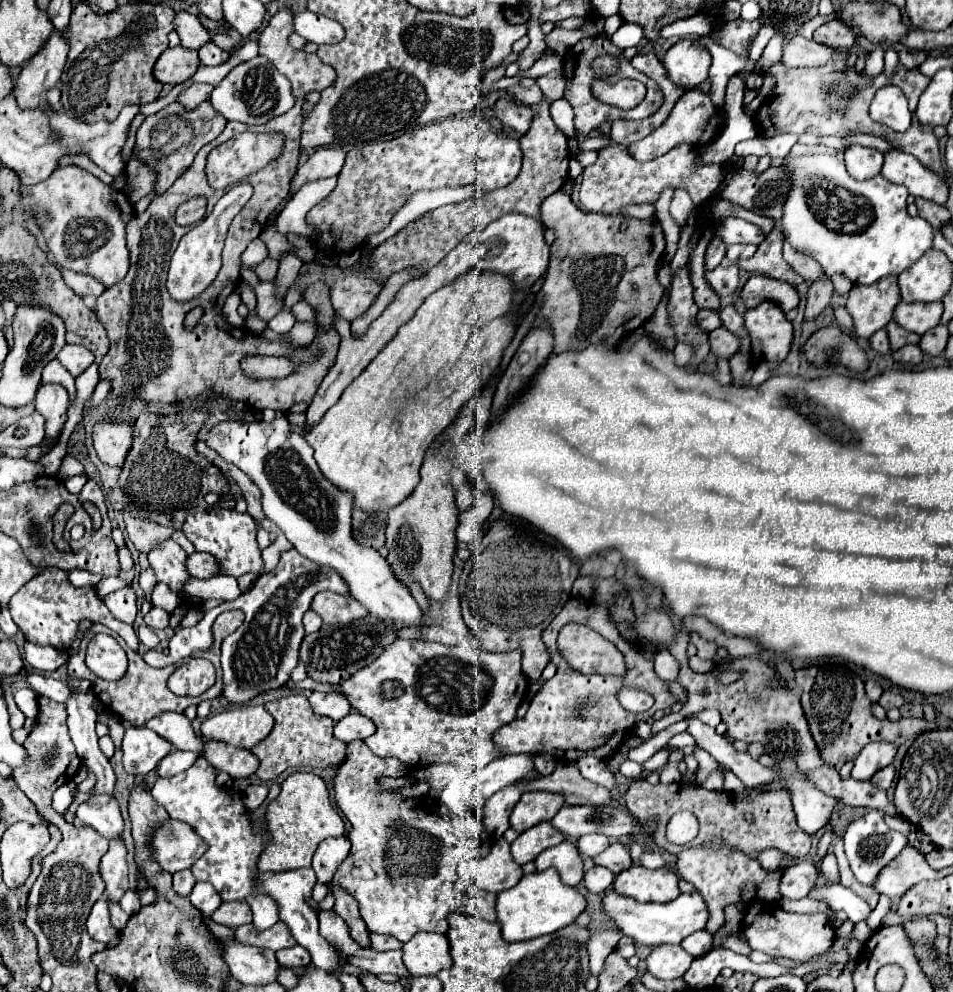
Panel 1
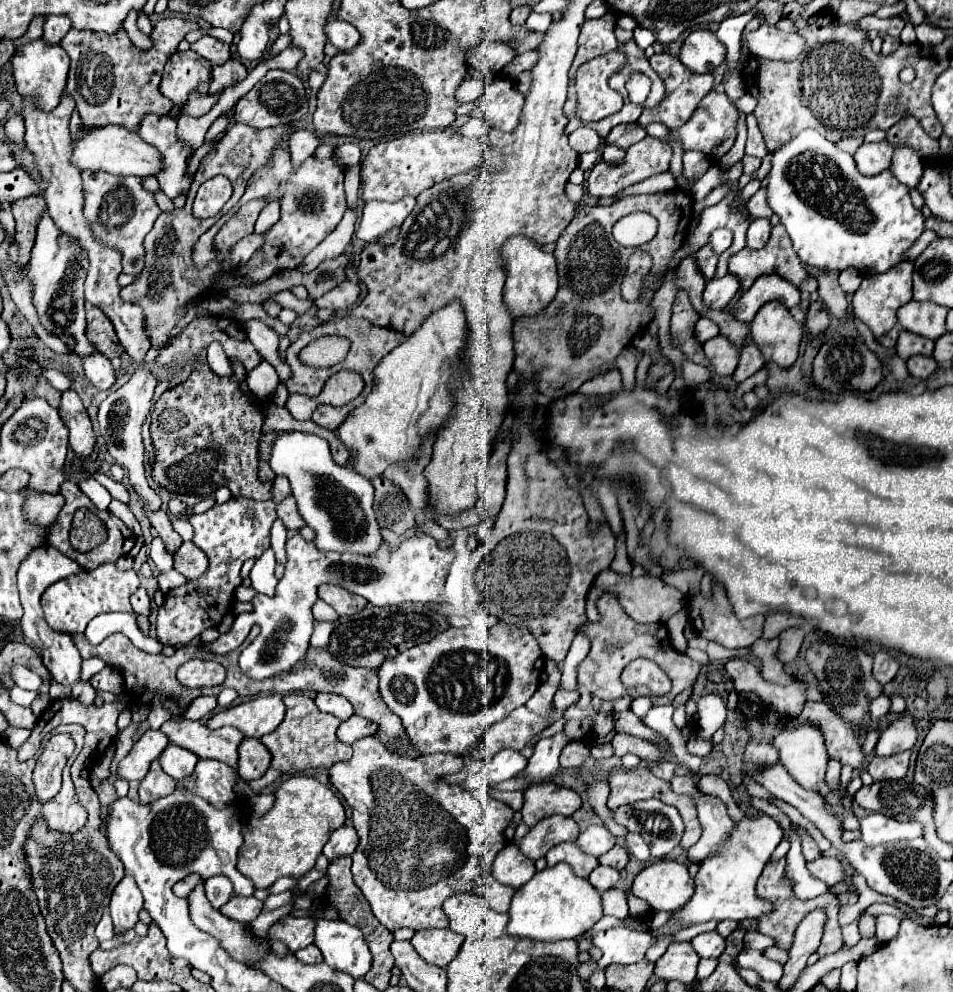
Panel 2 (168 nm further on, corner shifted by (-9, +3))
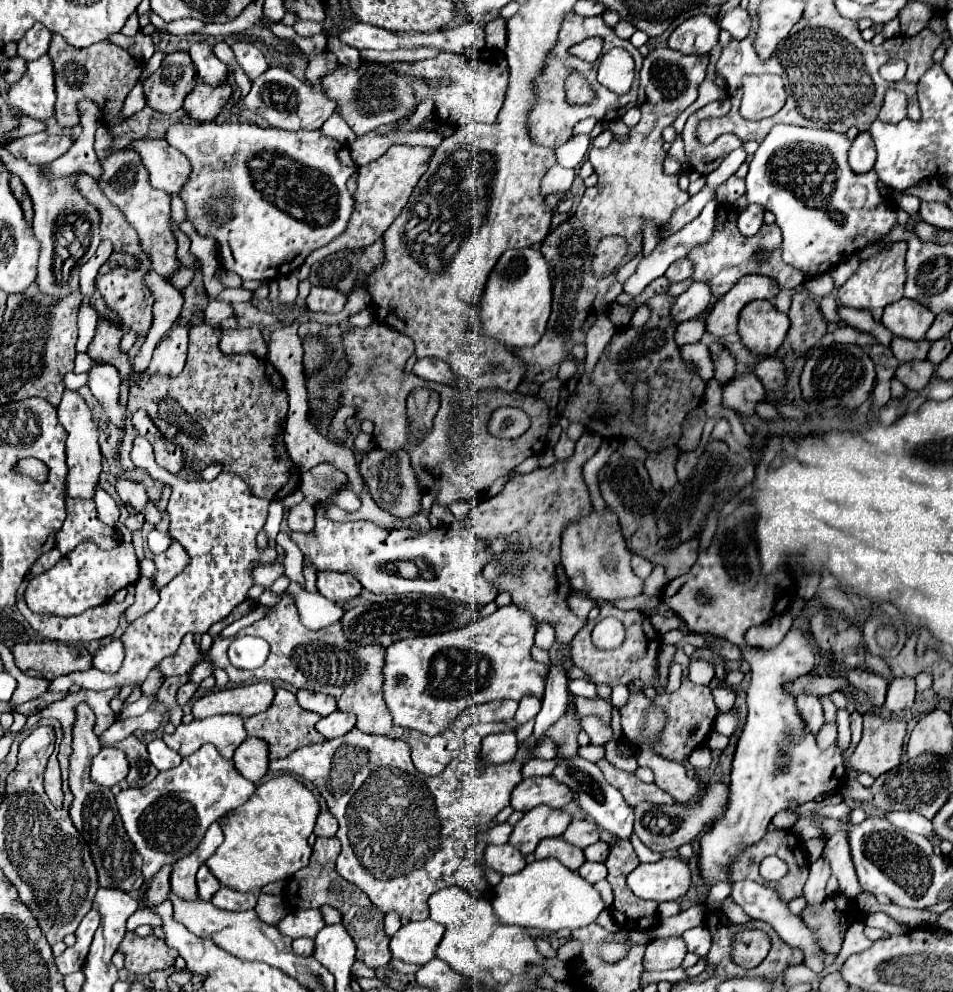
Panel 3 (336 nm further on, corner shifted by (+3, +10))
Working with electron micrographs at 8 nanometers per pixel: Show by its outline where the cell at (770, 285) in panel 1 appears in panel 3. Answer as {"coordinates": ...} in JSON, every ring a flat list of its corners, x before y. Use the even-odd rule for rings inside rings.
{"coordinates":[[748,275,740,279,724,297,716,301,712,313,706,319,706,331,724,337,738,329,738,315,742,307,754,299,774,299,780,285,764,275]]}

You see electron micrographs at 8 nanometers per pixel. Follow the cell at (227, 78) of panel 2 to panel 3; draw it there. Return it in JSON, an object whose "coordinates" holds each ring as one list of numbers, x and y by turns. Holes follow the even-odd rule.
{"coordinates":[[200,81,198,87,194,87,192,93,186,97,184,109,198,123,206,123,206,121,212,121,222,111,230,95,232,95,232,87,228,81,222,85,208,85]]}

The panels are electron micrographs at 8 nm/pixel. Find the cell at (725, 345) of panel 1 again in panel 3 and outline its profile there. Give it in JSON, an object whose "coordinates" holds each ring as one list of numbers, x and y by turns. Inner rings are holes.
{"coordinates":[[702,341,684,345,680,351,682,351,684,361,688,361,690,365,694,365,694,367,696,367,696,373,698,373,704,381,708,381,708,379,714,377,714,363,712,363,712,357,710,357,708,347,706,347]]}

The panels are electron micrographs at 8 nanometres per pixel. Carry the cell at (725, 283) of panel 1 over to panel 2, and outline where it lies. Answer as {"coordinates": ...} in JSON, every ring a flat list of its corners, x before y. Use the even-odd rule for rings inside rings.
{"coordinates":[[730,274,718,280,708,280,704,290,704,304,708,304,708,308,726,308,726,304,734,298,738,288,740,282,736,280,736,276]]}

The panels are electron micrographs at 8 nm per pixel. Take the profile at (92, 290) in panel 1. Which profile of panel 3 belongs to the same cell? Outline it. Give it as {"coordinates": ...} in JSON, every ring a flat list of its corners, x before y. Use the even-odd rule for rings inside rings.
{"coordinates":[[154,271,144,277,144,285,148,285,148,289,154,295,154,309,152,309,154,321,152,321,152,329,150,329,150,333,148,333,148,337,146,337,140,353,132,359,132,363,138,367,138,373,144,371,146,365,150,363,150,357,152,357,154,347,164,337,164,333,170,331,170,327,178,319,180,309,182,309,182,303,184,303,182,291,174,289,168,281,164,281]]}

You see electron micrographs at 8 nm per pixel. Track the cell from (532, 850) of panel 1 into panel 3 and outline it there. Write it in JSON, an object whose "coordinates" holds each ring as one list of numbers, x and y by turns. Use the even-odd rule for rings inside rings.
{"coordinates":[[534,807,524,813,524,817,514,825,510,835,510,845,516,847,522,855,534,853,536,845,546,837,560,837,570,825,572,817,562,809,552,807]]}

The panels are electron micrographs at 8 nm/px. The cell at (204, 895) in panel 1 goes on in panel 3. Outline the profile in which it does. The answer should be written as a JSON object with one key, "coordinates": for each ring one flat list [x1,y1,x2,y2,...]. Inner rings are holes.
{"coordinates":[[202,865,202,867,198,869,196,883,198,883,198,895,200,895,200,899,204,899,204,901,210,901,212,895,220,889,220,881,212,875,212,871,210,871,206,865]]}

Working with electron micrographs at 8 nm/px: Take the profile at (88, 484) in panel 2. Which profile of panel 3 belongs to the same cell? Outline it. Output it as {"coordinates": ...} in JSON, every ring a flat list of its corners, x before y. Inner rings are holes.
{"coordinates":[[98,485,96,491,94,491,94,503,96,503,96,509,98,509,98,517,106,523,106,525,116,525,118,517,120,517,120,511,118,511,118,505,116,501]]}

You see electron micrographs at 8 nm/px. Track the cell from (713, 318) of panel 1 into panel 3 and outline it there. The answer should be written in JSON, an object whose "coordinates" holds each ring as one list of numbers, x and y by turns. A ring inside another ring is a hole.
{"coordinates":[[700,319,684,321,684,323,680,323,678,329,676,329,676,341,678,341,680,347,686,345,686,343,696,343,696,341,702,339,704,331,706,331,704,321,700,321]]}

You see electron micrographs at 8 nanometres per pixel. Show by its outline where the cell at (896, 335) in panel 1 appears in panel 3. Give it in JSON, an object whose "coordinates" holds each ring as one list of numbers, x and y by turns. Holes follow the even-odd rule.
{"coordinates":[[892,337,890,347,892,347,892,353,896,355,896,359,900,363,904,363,904,361,912,361,912,359,926,359,930,343,926,339,912,341,912,339,904,339,904,337]]}

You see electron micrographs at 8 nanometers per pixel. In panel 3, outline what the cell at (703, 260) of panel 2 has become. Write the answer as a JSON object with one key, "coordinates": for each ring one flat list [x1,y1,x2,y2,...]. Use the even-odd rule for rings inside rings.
{"coordinates":[[688,257,676,259,676,261,668,267,668,271,666,271,664,275,666,275,672,283,682,281,682,279,686,279,686,277,692,277,692,275,694,275,694,263,692,263]]}

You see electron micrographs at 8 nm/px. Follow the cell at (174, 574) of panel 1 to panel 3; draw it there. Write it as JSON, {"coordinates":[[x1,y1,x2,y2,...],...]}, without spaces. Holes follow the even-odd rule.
{"coordinates":[[118,479,116,489,118,489,118,495,120,495,120,499,122,499,124,503,132,505,138,513,144,515,144,507,146,507,146,503,148,503,148,497,146,497,142,485,132,483,132,481,126,481,126,479]]}

